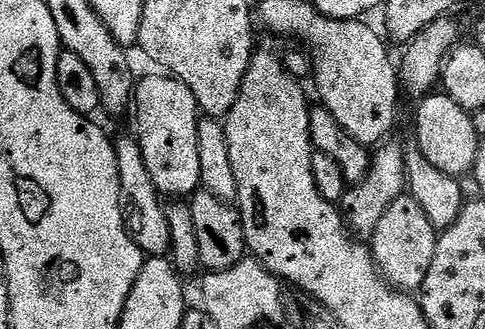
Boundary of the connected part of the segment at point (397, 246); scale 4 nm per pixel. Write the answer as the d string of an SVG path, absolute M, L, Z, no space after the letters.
M402 196L395 199L391 208L383 212L383 220L379 220L379 228L375 228L371 239L373 261L382 278L398 291L420 291L423 280L427 280L427 268L431 268L438 237L438 230L431 228L429 214L423 212L414 198Z

